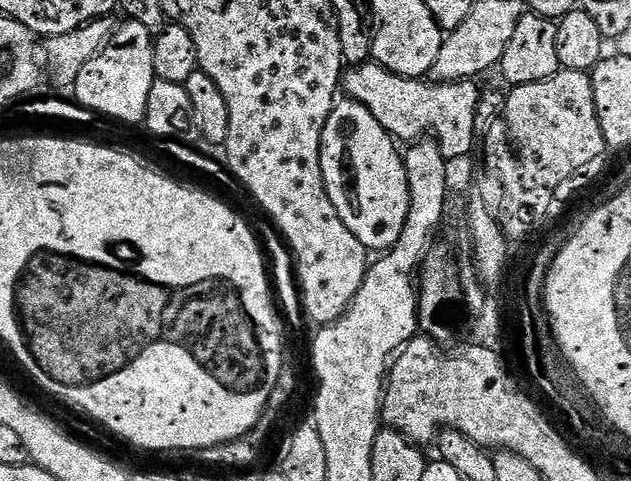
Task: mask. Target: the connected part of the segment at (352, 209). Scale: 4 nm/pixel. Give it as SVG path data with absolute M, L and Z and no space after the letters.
M348 98L338 99L327 118L327 126L323 126L323 142L321 143L321 165L323 166L323 182L327 186L327 194L339 210L339 218L343 218L343 226L359 238L359 242L367 250L374 248L374 253L381 254L399 242L399 234L403 234L403 226L409 213L409 187L407 186L407 170L402 153L397 152L393 140L389 137L389 128L379 126L375 122L375 114L367 110L359 102Z

